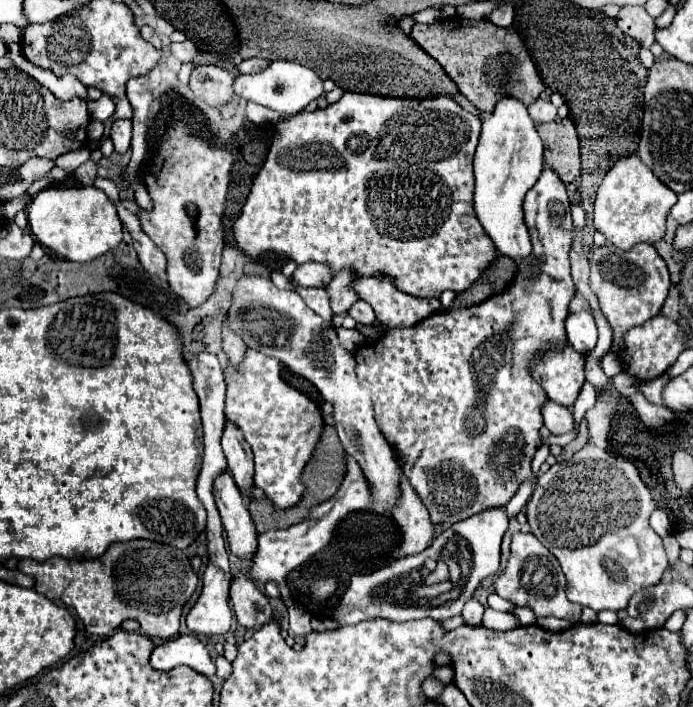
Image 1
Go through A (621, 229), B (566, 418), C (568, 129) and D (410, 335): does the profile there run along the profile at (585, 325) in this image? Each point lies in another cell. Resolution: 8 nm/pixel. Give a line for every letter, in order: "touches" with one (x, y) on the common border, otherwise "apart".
A: apart
B: apart
C: apart
D: touches (565, 328)

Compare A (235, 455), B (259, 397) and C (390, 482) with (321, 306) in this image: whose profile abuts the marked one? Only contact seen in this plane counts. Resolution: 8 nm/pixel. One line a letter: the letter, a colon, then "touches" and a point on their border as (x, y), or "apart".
A: apart
B: apart
C: touches (310, 307)

